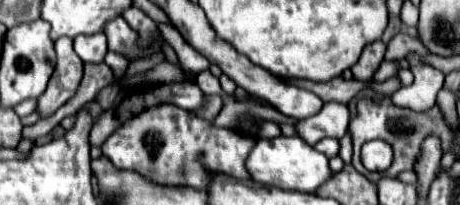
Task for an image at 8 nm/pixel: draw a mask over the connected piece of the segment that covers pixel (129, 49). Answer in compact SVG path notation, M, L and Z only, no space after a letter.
M114 17L104 25L104 35L108 39L108 49L116 53L124 53L130 59L140 57L140 51L136 47L138 35L130 29L124 17Z

